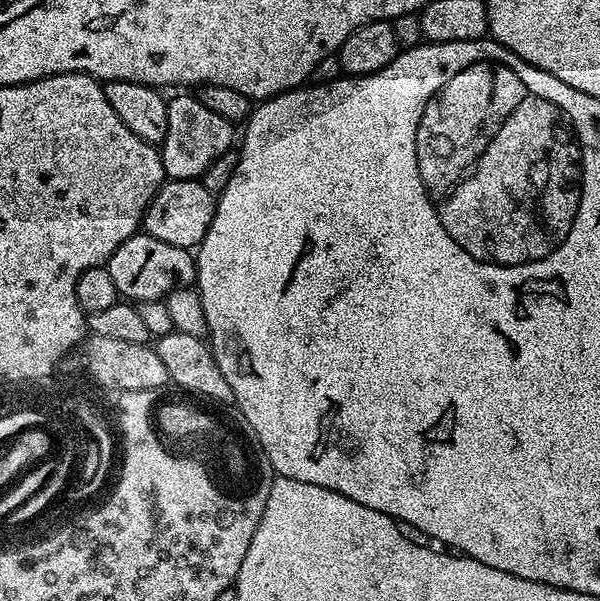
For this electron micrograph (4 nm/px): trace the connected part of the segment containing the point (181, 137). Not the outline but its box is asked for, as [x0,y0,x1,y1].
[158,95,234,180]

